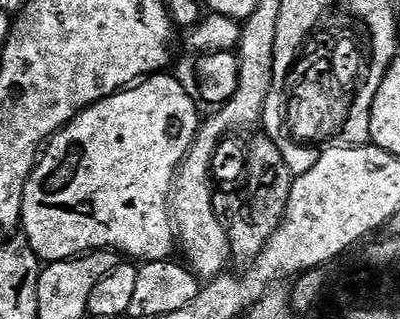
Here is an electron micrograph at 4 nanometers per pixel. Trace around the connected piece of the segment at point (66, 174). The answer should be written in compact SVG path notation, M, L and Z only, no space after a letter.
M157 73L123 91L117 91L116 94L110 97L99 99L95 105L80 112L68 126L60 128L52 136L47 146L43 148L37 165L32 170L31 177L26 181L26 193L22 201L20 221L22 235L25 235L23 238L26 240L27 246L31 247L36 256L45 264L57 263L63 259L74 259L78 255L87 255L93 251L103 251L105 249L111 249L117 253L125 251L128 254L125 256L144 263L153 263L159 259L171 260L173 258L174 222L170 210L170 196L173 194L173 183L176 181L176 174L180 170L180 164L187 157L188 150L190 150L192 142L195 140L196 133L202 124L202 117L196 112L198 103L193 92L191 90L188 92L174 76L168 74Z

